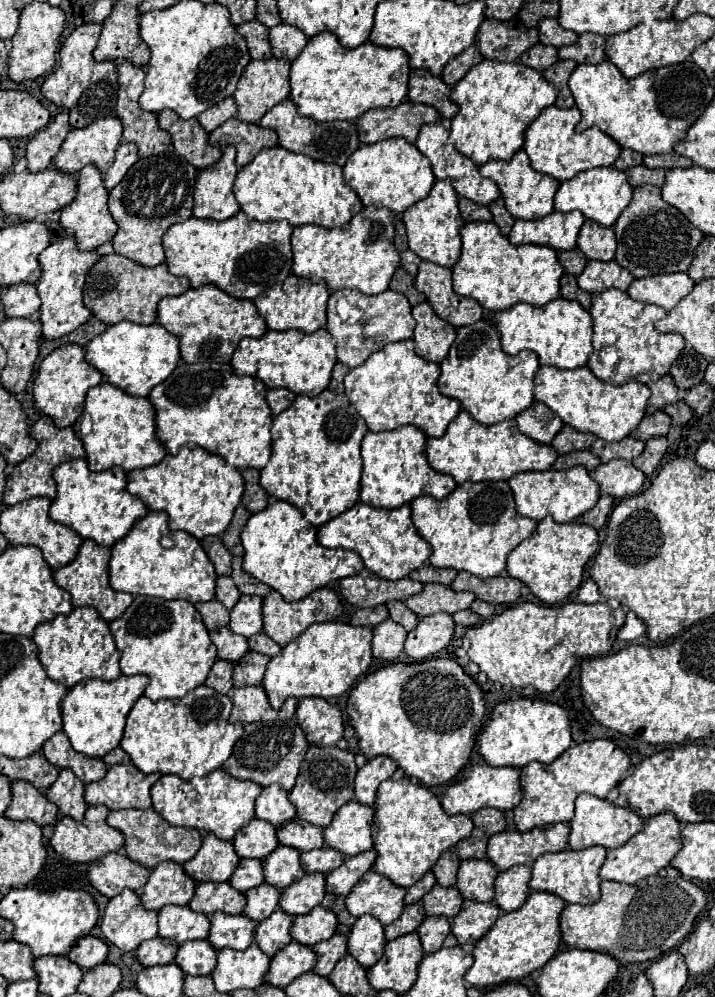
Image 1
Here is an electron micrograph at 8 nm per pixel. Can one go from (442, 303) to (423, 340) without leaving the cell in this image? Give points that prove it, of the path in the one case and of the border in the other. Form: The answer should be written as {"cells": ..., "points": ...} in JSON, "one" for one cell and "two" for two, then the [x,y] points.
{"cells":"two","points":[[426,300],[432,306],[433,311],[439,316],[439,319],[445,320],[457,329]]}

